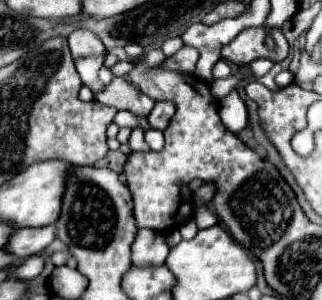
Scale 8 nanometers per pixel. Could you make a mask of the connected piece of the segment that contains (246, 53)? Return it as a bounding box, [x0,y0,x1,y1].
[221,27,287,65]

